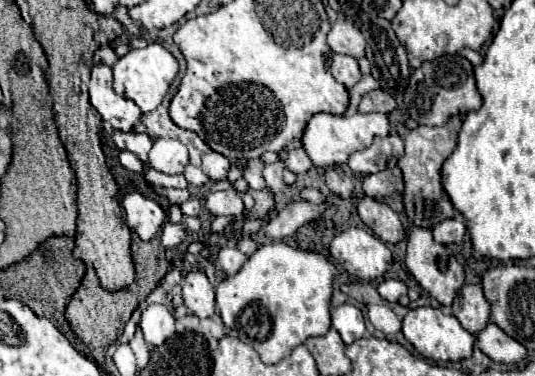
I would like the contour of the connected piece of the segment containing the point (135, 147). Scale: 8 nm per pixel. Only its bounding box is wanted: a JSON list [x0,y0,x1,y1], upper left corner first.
[113,131,151,175]

